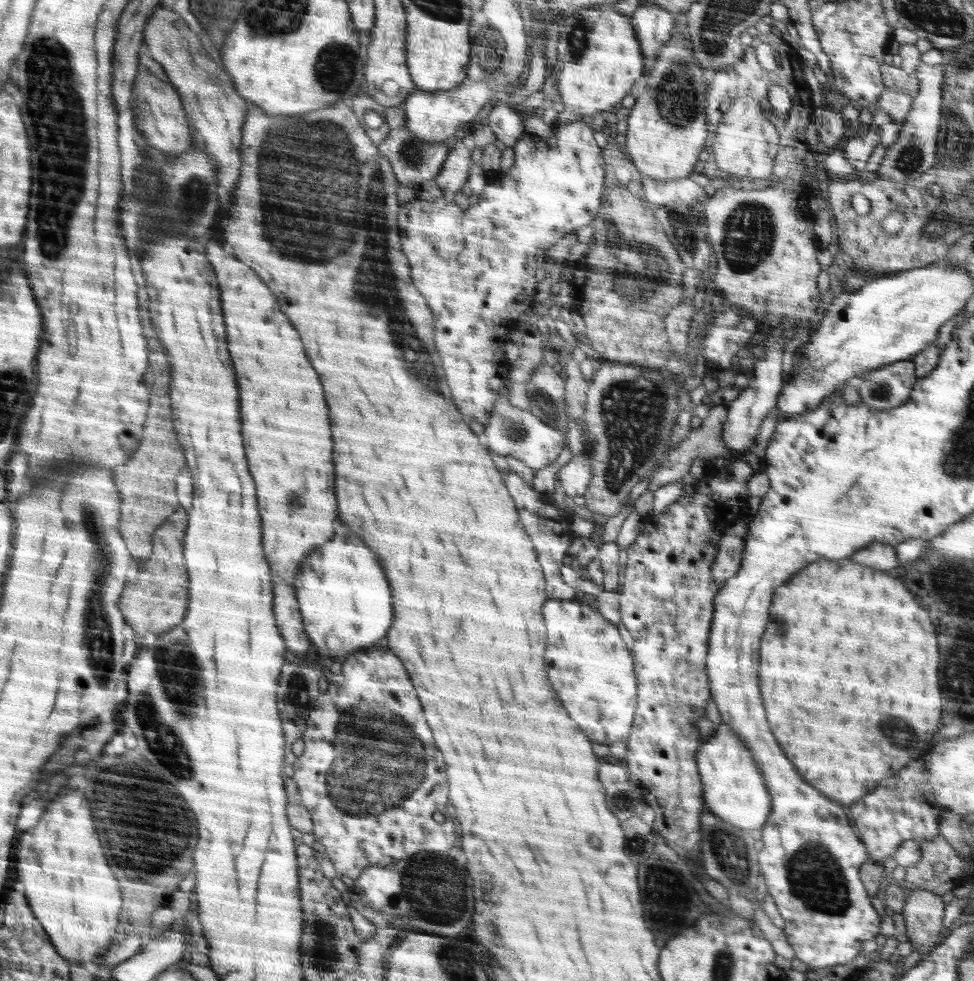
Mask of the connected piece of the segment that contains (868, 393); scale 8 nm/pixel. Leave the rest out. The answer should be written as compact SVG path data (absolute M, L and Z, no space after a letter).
M912 358L874 369L861 382L861 402L876 411L893 410L910 398L917 380Z

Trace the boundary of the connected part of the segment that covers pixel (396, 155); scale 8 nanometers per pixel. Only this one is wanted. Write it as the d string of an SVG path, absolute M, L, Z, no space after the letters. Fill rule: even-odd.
M400 126L394 130L389 130L387 137L377 144L380 151L392 163L393 173L397 181L404 186L416 188L422 182L428 182L438 176L442 170L445 160L451 148L457 140L456 136L448 138L441 143L427 143L426 141L415 139L408 127Z

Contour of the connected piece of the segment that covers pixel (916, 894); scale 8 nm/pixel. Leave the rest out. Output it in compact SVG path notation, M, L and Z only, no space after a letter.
M920 888L916 889L916 891L906 891L906 895L907 900L904 911L902 912L904 921L906 921L906 933L903 939L910 942L912 951L918 951L922 955L922 958L926 958L926 955L937 946L938 935L941 930L944 929L942 920L944 917L945 904L939 895Z

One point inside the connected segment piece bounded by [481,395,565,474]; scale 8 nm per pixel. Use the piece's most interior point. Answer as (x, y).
(514, 432)

